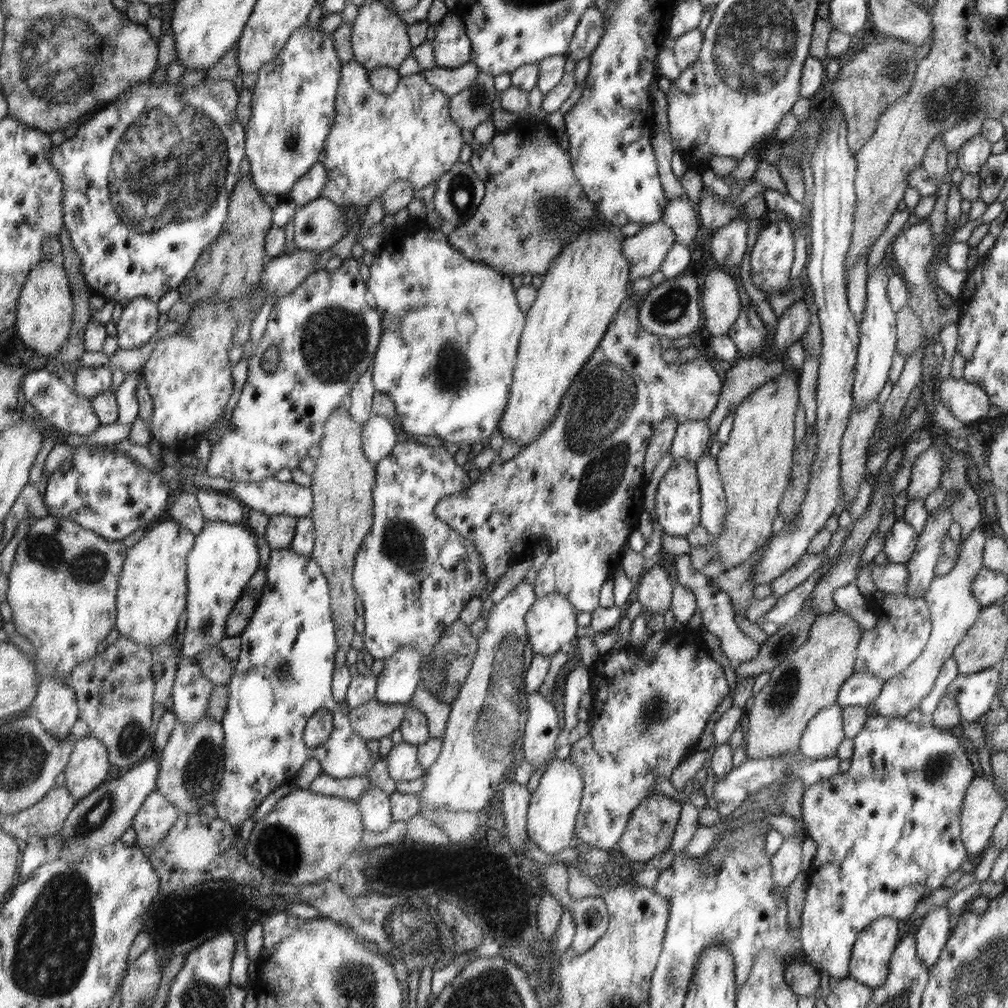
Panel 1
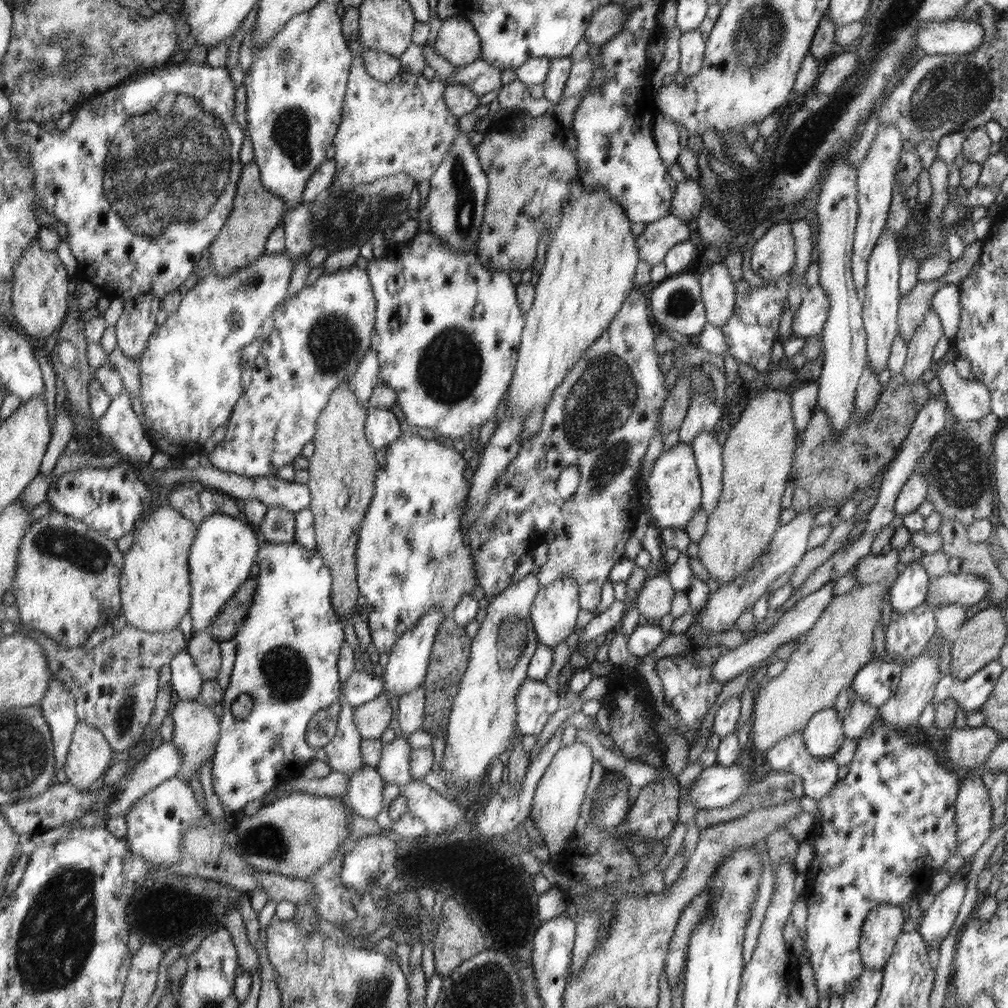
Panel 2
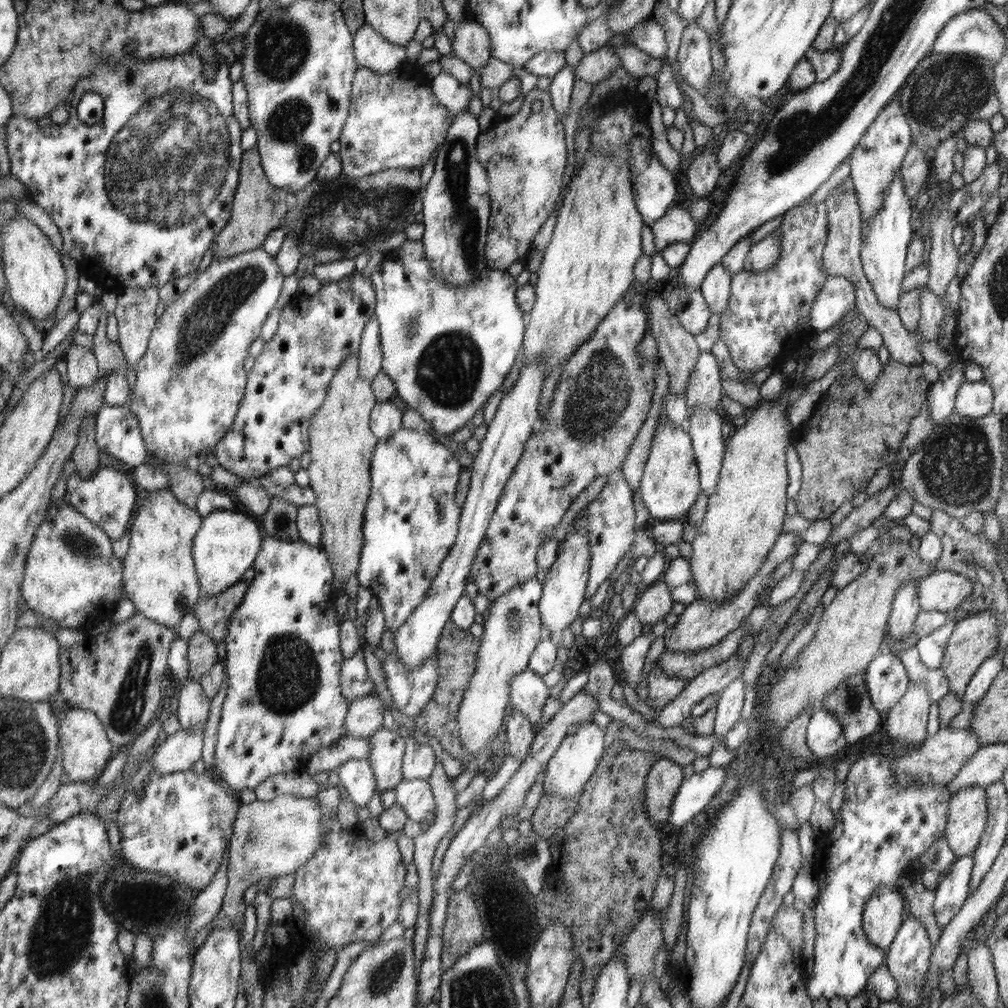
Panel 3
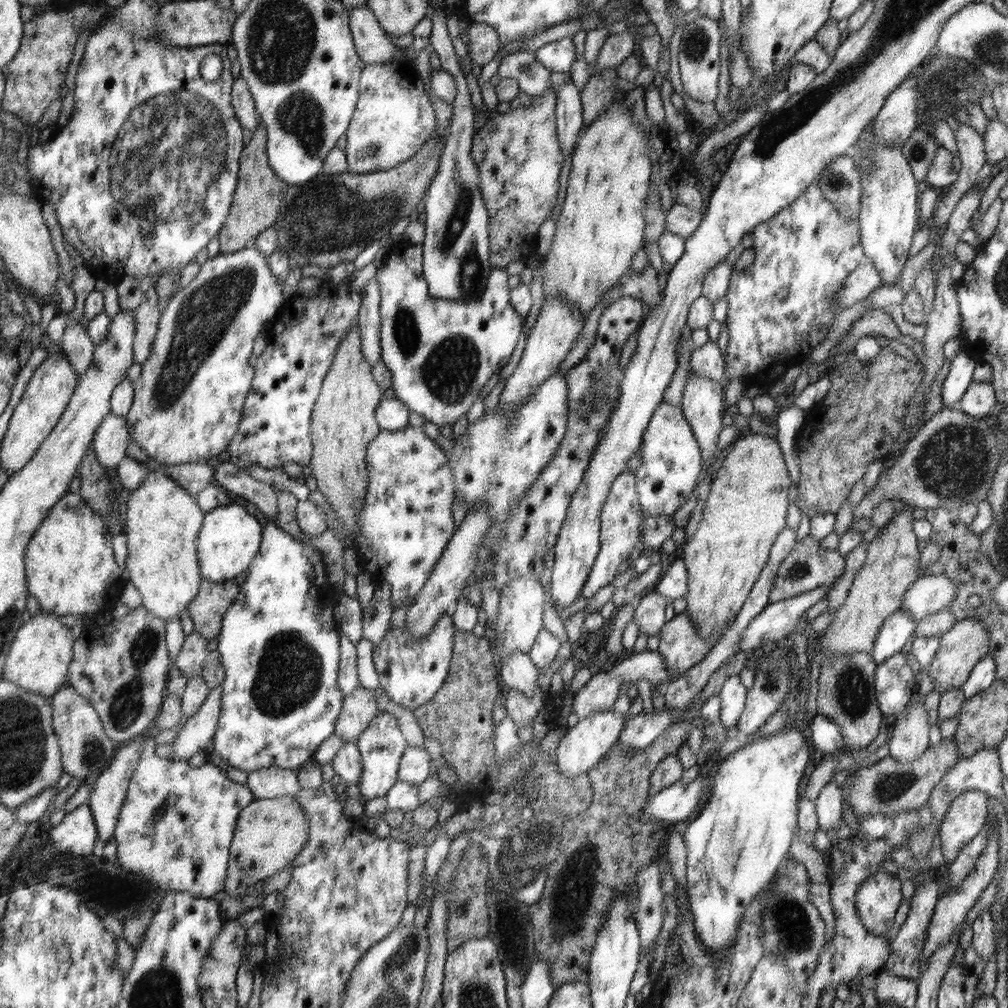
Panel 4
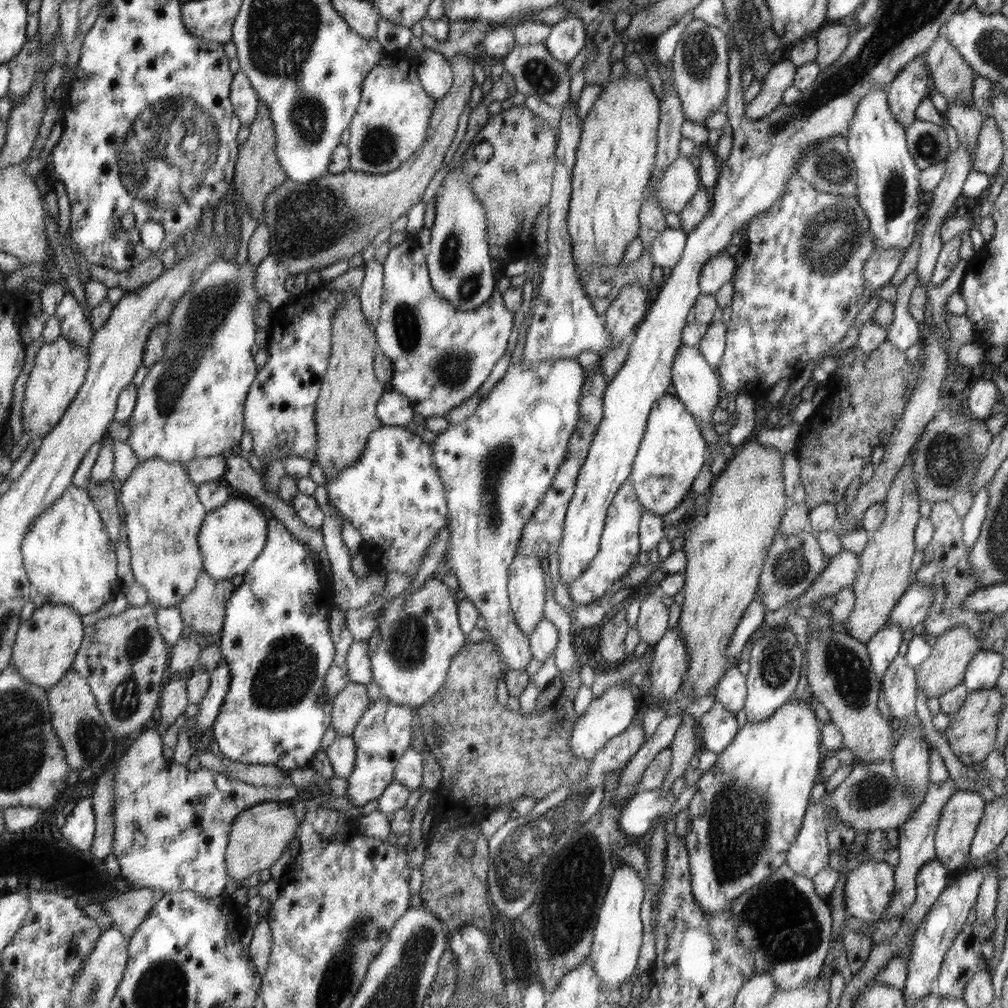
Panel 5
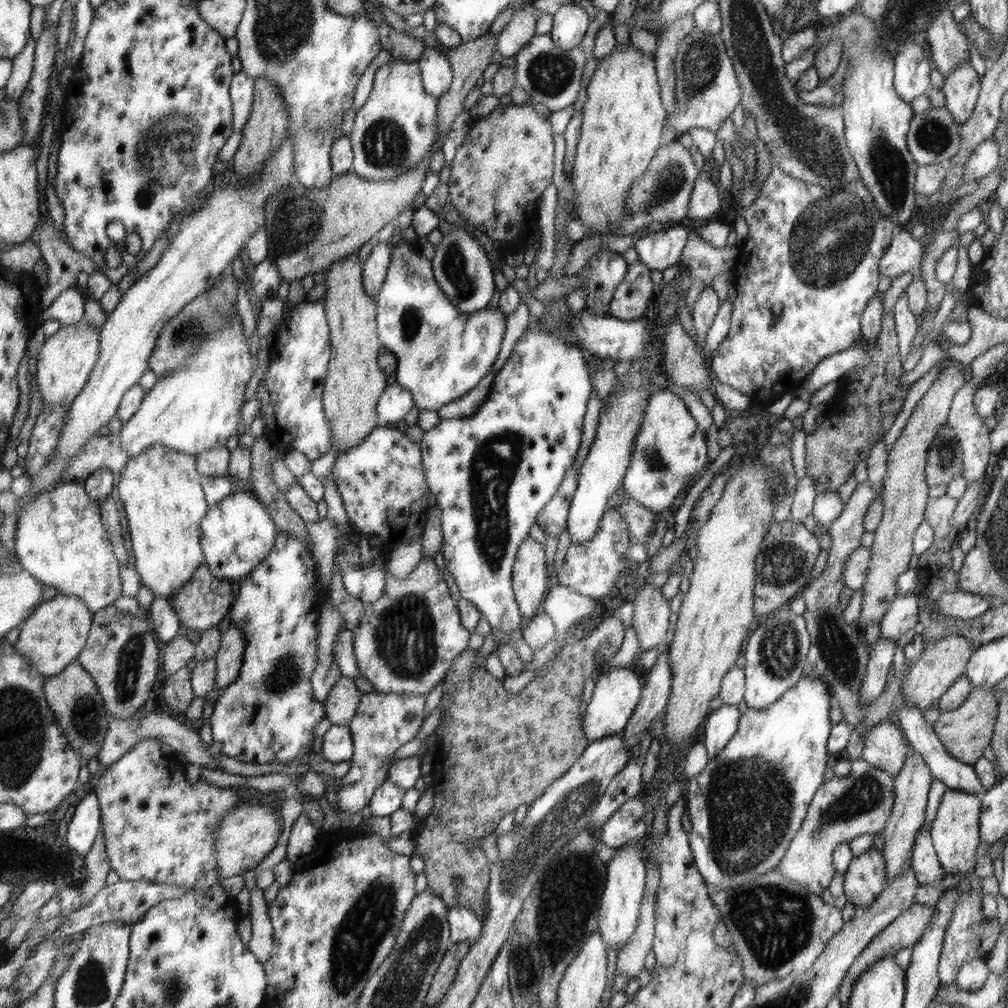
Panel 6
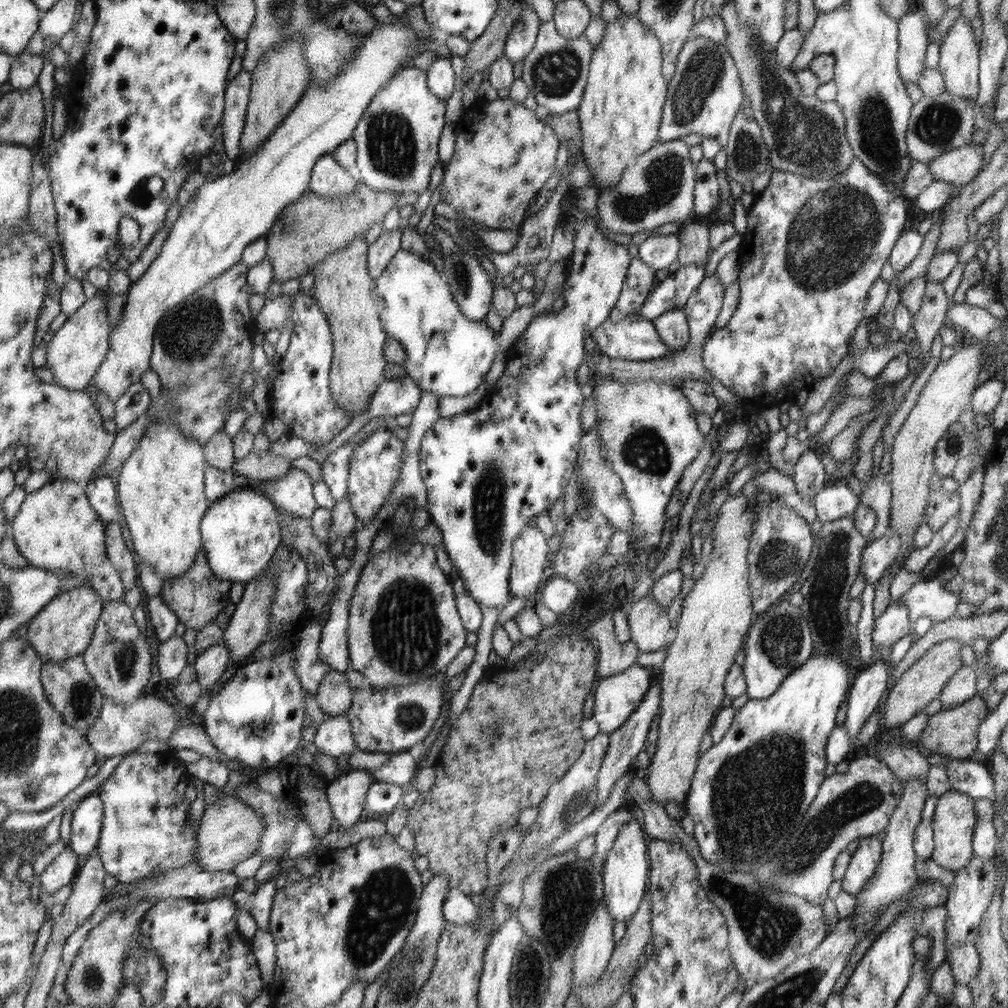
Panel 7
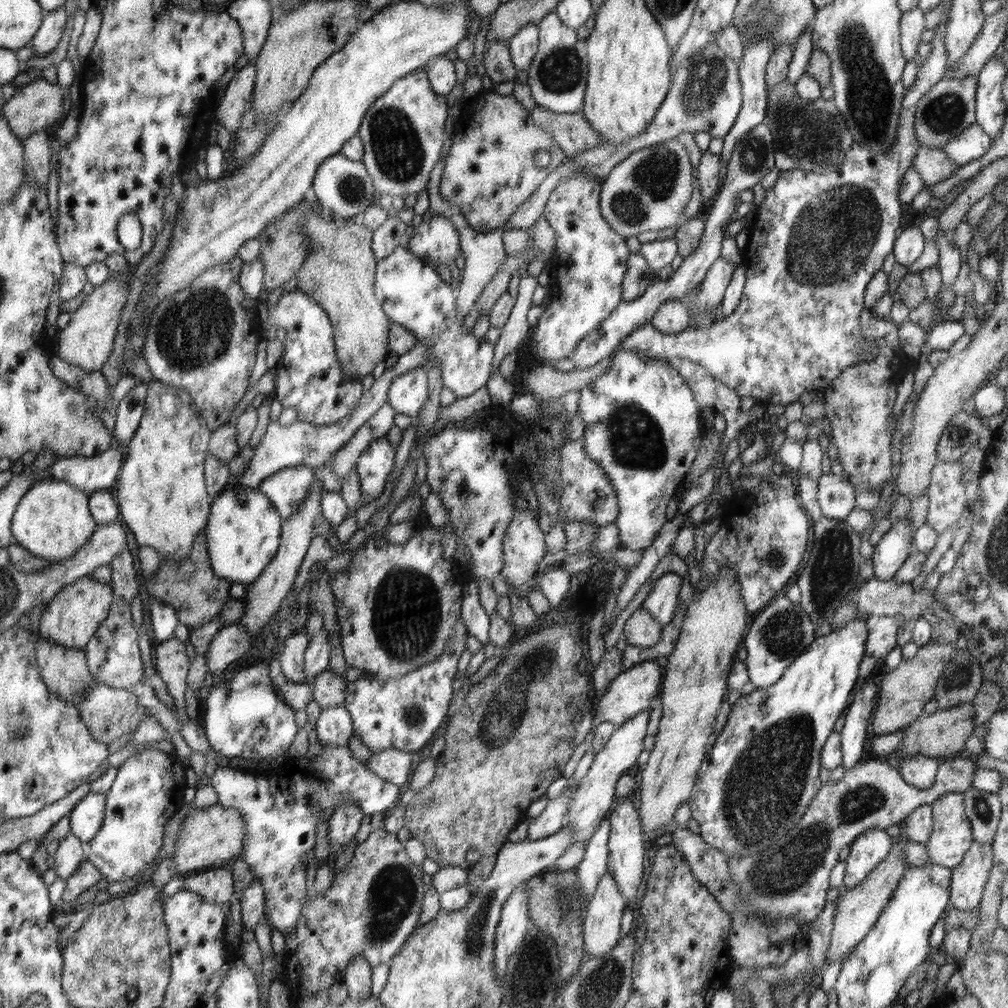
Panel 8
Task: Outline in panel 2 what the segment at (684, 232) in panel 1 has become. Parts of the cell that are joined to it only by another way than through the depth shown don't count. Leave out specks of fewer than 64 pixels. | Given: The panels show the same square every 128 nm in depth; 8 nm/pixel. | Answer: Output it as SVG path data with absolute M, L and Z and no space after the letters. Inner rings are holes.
M691 178L677 183L676 196L673 198L672 213L686 222L692 222L702 210L706 200L705 191L698 181Z

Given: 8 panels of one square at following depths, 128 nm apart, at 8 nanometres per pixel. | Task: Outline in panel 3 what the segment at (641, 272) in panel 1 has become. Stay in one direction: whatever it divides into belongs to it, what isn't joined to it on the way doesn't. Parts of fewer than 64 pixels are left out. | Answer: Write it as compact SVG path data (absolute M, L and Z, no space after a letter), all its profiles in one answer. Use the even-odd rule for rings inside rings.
M686 208L670 210L670 214L666 214L666 218L658 222L658 226L651 226L656 252L661 253L670 243L690 243L696 236L696 222L697 219L690 216Z

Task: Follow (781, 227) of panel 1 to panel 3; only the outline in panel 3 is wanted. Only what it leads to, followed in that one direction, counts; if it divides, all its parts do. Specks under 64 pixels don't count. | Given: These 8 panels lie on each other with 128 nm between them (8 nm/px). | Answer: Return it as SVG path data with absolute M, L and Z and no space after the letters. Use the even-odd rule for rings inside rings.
M772 232L750 247L744 261L746 271L762 272L774 268L782 254L782 238Z

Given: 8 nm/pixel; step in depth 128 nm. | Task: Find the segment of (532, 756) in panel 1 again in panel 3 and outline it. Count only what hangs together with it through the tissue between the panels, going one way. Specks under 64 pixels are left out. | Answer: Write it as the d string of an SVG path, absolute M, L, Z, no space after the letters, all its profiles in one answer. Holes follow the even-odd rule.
M526 668L516 678L513 678L512 683L513 708L524 713L534 726L540 721L546 699L550 696L550 688L530 668Z

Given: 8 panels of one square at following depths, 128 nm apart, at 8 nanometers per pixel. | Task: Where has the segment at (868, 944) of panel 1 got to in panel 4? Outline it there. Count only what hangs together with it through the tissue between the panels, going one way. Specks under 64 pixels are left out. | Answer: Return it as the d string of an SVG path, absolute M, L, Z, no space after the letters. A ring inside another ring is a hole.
M888 872L873 874L862 882L856 895L861 922L871 935L884 937L894 923L894 914L902 902L902 884Z

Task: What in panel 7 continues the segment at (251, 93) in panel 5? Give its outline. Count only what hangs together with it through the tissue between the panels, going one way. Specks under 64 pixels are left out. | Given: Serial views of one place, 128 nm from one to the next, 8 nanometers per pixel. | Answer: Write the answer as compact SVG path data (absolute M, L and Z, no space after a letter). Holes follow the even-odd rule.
M242 69L230 81L226 89L226 106L223 126L225 134L222 142L226 155L232 161L241 153L240 138L245 126L247 109L249 108L249 96L252 89L252 74Z

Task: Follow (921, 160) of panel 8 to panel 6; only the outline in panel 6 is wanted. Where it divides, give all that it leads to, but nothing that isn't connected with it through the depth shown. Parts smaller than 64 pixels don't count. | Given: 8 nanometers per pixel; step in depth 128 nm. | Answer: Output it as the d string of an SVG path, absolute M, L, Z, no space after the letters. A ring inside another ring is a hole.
M993 138L985 140L972 150L972 155L966 161L962 182L974 182L992 174L1000 161L1000 144Z

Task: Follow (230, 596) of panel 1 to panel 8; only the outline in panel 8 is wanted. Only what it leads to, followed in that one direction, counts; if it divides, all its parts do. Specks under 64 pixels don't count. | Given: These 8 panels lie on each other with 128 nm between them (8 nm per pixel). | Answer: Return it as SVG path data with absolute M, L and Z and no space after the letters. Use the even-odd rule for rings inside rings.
M228 486L213 501L210 526L205 528L213 570L230 582L250 585L265 572L281 547L284 519L262 491Z

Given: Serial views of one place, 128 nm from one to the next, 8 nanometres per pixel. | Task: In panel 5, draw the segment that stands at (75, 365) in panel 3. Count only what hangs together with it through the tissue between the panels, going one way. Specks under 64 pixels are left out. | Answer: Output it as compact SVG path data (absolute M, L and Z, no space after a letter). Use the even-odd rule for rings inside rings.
M67 292L62 297L55 315L60 321L61 334L67 339L77 342L82 349L88 349L93 330L84 308L80 302L76 301L72 293Z

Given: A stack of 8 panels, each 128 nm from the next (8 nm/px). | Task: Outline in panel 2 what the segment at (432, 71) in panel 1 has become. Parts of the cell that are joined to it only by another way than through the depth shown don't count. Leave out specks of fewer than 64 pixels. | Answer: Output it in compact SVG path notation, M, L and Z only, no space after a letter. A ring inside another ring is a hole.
M479 59L470 65L458 68L455 80L450 83L469 86L470 90L489 99L503 85L502 71Z

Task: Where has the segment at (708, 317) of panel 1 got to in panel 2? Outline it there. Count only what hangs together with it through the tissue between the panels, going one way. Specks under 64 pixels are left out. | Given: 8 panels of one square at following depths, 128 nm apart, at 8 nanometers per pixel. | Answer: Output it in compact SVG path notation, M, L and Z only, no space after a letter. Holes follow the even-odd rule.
M721 263L704 266L704 273L700 275L701 297L705 304L706 322L722 328L726 321L734 314L736 304L736 286L729 275L726 265Z

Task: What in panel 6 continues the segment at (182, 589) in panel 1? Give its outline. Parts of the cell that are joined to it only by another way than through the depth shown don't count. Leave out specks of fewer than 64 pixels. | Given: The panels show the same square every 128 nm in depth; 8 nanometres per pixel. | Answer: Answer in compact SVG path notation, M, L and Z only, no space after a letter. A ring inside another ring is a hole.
M164 444L154 445L139 456L130 457L118 480L118 496L124 504L124 512L130 526L135 569L143 588L150 588L154 595L169 598L178 589L189 584L196 576L198 568L205 562L199 527L210 507L206 502L203 483L204 477L197 470L197 456L181 454Z

